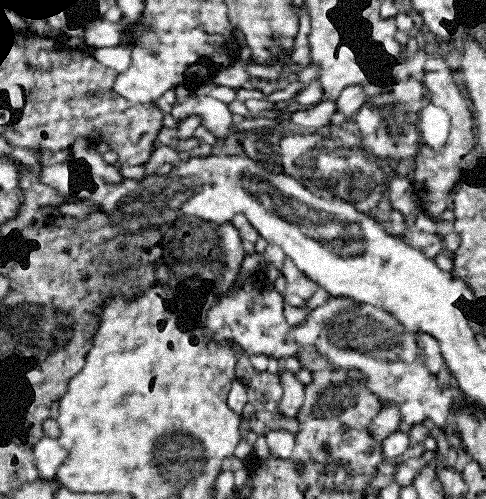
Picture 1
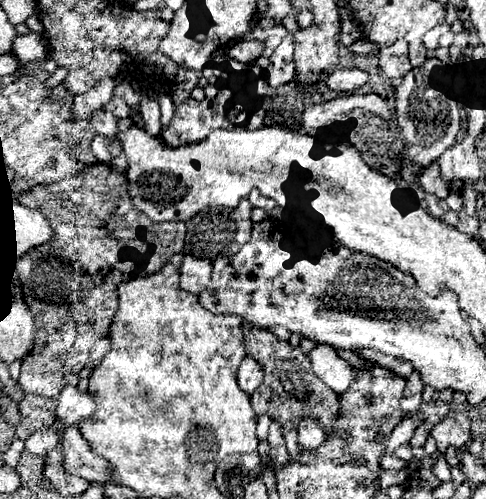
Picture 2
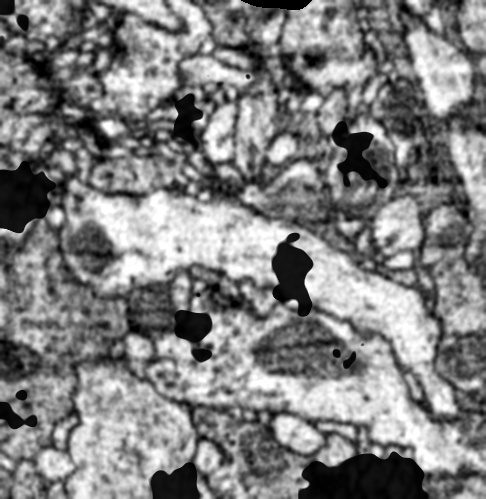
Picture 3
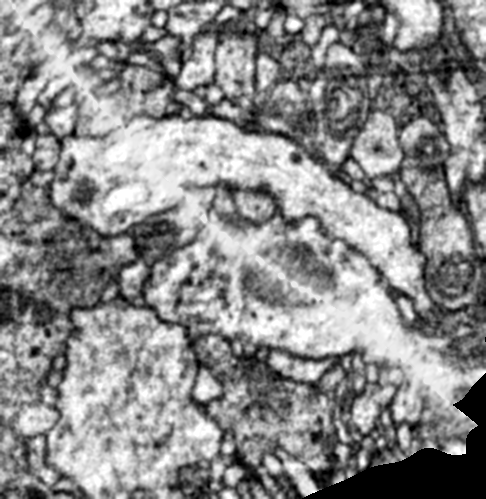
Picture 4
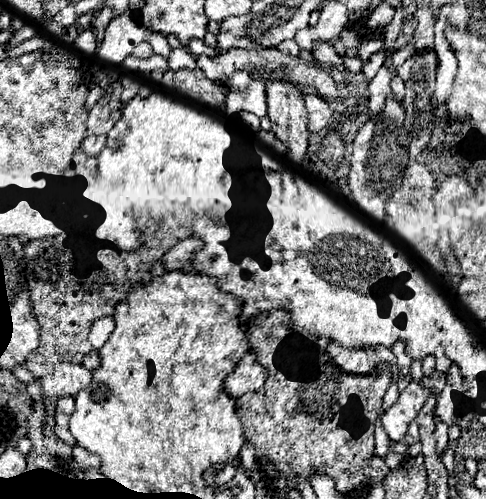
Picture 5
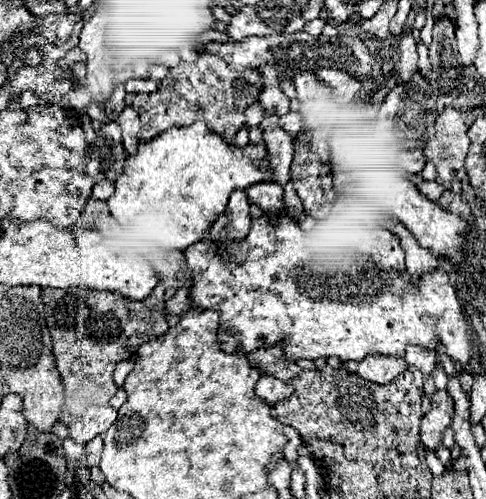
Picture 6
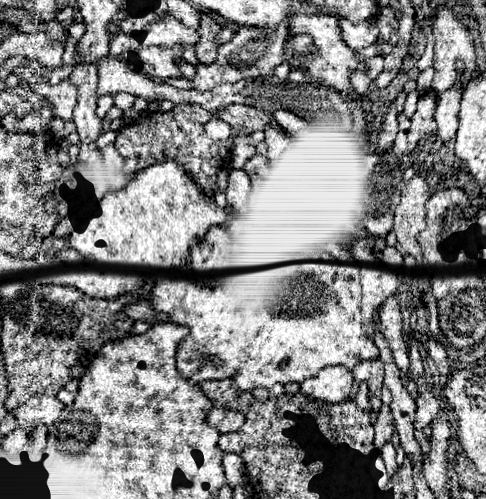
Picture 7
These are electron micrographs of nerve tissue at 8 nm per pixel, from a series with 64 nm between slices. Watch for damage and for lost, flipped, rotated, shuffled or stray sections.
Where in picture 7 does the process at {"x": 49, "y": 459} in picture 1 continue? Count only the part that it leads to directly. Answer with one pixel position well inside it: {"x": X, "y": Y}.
{"x": 42, "y": 409}

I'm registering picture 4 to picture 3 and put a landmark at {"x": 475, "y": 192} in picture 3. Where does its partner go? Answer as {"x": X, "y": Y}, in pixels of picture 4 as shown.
{"x": 445, "y": 105}

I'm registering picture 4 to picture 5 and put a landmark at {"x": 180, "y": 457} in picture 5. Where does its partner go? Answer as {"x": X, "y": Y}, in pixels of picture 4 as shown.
{"x": 158, "y": 466}

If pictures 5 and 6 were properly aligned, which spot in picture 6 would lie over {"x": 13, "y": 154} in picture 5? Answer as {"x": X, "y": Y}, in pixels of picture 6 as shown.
{"x": 29, "y": 203}

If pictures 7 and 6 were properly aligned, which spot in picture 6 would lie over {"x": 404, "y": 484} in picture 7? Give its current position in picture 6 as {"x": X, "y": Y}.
{"x": 460, "y": 471}

